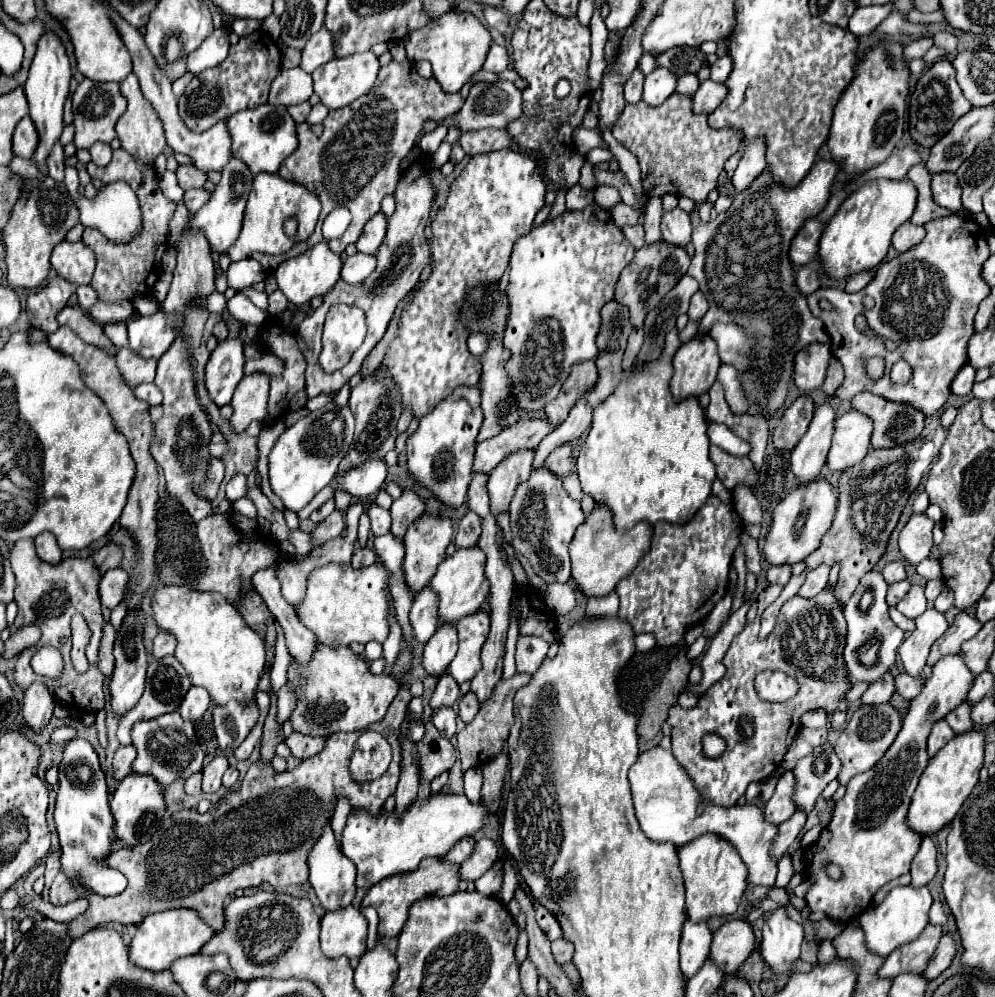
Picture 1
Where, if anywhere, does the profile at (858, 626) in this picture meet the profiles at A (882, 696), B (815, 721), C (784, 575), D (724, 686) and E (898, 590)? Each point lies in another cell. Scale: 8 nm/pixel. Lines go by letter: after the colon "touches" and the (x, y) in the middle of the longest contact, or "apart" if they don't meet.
A: touches (879, 678)
B: apart
C: apart
D: touches (843, 648)
E: touches (886, 596)

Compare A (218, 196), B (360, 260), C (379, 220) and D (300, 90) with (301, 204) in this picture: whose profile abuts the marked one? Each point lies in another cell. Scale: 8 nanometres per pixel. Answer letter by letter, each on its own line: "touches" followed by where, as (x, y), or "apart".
A: touches (243, 215)
B: apart
C: apart
D: apart

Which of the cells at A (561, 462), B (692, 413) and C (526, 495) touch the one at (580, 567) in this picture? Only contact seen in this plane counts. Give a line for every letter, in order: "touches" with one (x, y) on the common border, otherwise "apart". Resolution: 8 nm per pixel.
A: apart
B: touches (611, 515)
C: touches (569, 546)

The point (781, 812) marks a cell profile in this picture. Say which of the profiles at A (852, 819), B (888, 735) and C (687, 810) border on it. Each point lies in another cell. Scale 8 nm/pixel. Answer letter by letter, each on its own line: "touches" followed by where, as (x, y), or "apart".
A: apart
B: apart
C: touches (766, 819)

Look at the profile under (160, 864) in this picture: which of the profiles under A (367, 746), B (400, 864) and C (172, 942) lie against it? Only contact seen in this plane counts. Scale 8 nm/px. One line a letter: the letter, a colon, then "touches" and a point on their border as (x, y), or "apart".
A: touches (350, 774)
B: touches (368, 812)
C: touches (181, 908)

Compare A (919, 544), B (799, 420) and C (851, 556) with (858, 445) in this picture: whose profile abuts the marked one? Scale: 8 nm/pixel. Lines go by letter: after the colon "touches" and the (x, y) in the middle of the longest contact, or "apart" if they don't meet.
A: apart
B: apart
C: touches (857, 463)

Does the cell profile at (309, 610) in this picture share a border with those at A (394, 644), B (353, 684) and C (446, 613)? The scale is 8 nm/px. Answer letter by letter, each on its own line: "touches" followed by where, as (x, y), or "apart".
A: touches (387, 615)
B: touches (330, 646)
C: apart

